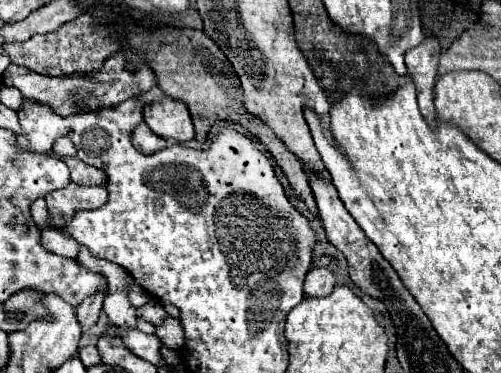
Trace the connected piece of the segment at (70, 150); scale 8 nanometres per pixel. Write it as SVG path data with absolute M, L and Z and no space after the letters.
M56 138L54 152L60 156L76 156L76 148L74 148L70 138Z

